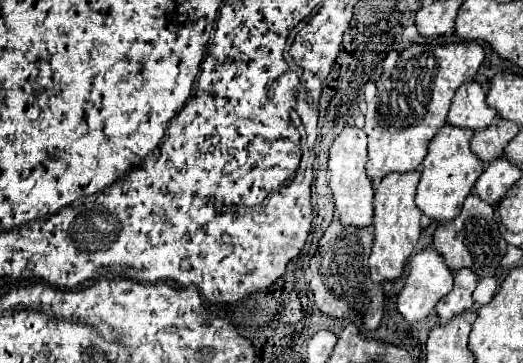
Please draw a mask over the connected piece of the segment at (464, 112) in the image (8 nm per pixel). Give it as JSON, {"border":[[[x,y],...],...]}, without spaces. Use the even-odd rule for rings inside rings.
{"border":[[[465,81],[457,89],[447,123],[453,127],[467,127],[471,131],[483,131],[495,123],[495,115],[489,105],[485,105],[485,91],[475,81]]]}

